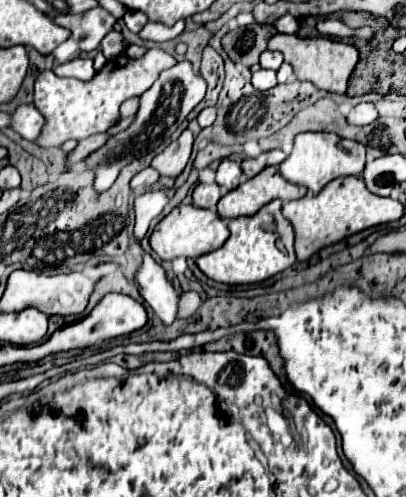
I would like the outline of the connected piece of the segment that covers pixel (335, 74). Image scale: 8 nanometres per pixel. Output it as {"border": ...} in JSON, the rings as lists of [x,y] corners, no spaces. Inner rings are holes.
{"border":[[[275,35],[269,39],[269,49],[283,53],[285,63],[289,63],[293,67],[293,73],[299,81],[311,81],[319,89],[329,91],[329,93],[345,93],[347,79],[359,59],[359,53],[353,45],[341,43],[341,41],[331,41],[327,37],[301,39],[297,35]]]}

